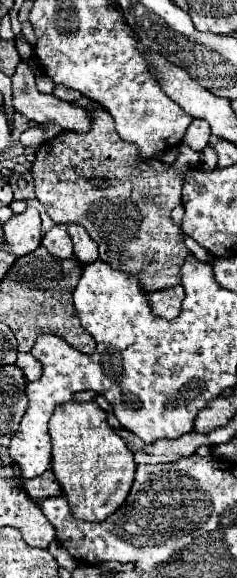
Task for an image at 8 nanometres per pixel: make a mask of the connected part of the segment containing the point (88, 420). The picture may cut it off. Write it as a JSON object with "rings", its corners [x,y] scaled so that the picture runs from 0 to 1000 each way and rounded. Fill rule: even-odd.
{"rings":[[[278,694],[211,721],[219,815],[262,839],[304,884],[354,901],[439,901],[549,853],[574,801],[515,756],[456,735],[456,718],[405,694]]]}

